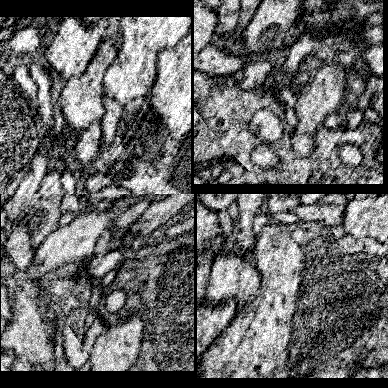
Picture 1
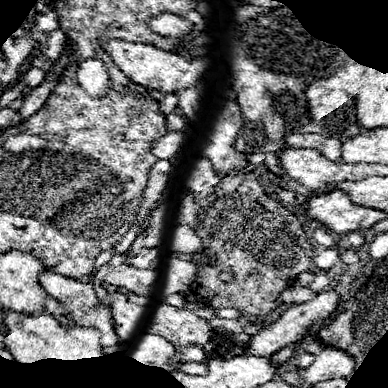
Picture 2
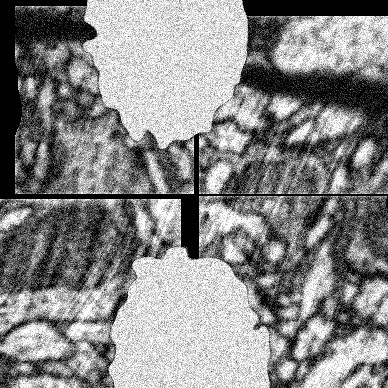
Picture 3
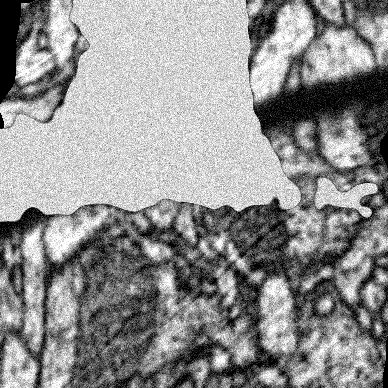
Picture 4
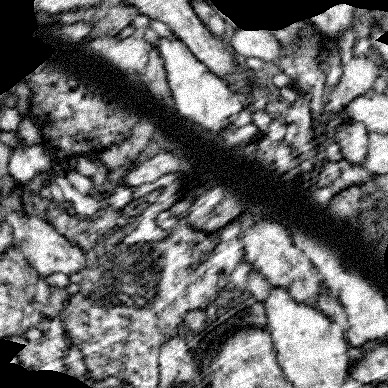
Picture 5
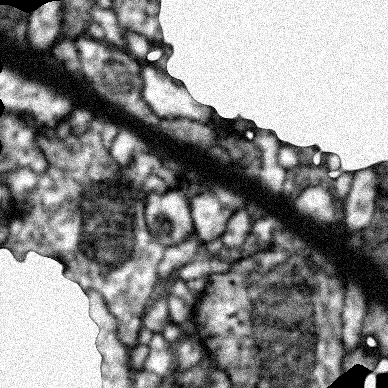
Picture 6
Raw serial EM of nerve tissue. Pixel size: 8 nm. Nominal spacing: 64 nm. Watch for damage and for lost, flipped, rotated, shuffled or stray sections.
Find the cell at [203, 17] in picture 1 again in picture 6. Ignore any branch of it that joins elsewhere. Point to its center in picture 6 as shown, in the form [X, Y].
[209, 221]

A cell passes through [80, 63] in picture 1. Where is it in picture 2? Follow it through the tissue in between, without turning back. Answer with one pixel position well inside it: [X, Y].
[333, 211]

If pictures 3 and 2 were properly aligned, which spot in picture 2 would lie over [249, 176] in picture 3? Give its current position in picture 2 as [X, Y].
[232, 201]

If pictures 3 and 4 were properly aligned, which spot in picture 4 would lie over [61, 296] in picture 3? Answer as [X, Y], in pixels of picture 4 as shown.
[69, 334]

